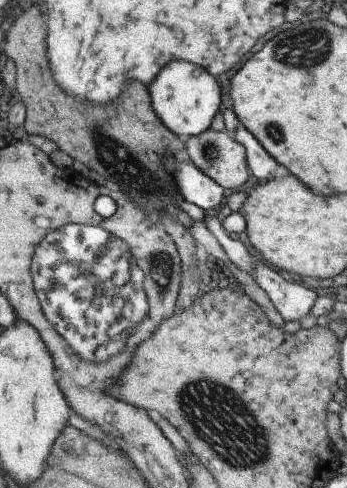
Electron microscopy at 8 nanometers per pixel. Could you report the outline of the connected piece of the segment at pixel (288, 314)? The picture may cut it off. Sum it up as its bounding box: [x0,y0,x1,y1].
[251,256,318,322]

